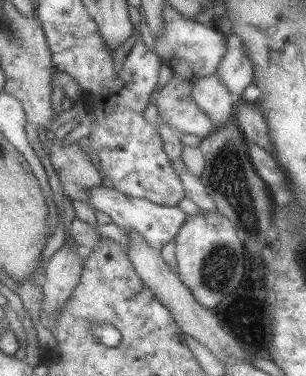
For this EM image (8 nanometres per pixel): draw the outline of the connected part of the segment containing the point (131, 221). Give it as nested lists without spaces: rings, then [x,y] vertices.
[[[105,185],[89,188],[89,202],[91,202],[90,205],[96,211],[102,210],[102,212],[109,214],[114,225],[123,231],[136,230],[150,246],[159,251],[178,235],[182,224],[186,222],[185,220],[188,216],[178,205],[162,206],[161,204],[150,202],[145,198],[134,198],[122,194],[116,188],[109,188]]]

